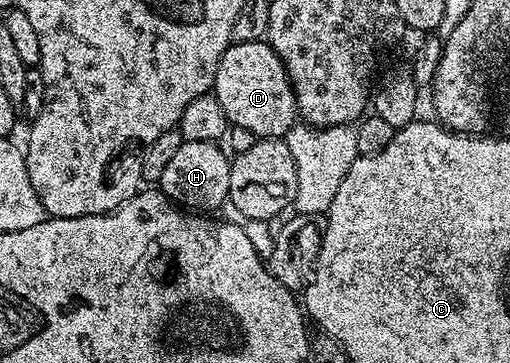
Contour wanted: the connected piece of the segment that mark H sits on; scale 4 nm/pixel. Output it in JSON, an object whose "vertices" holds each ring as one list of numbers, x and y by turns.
{"vertices":[[184,140,181,150,173,154,169,166,159,175,158,191,164,192,172,202,195,214,215,214,228,203,229,170,231,160,228,153,216,141,193,142]]}

